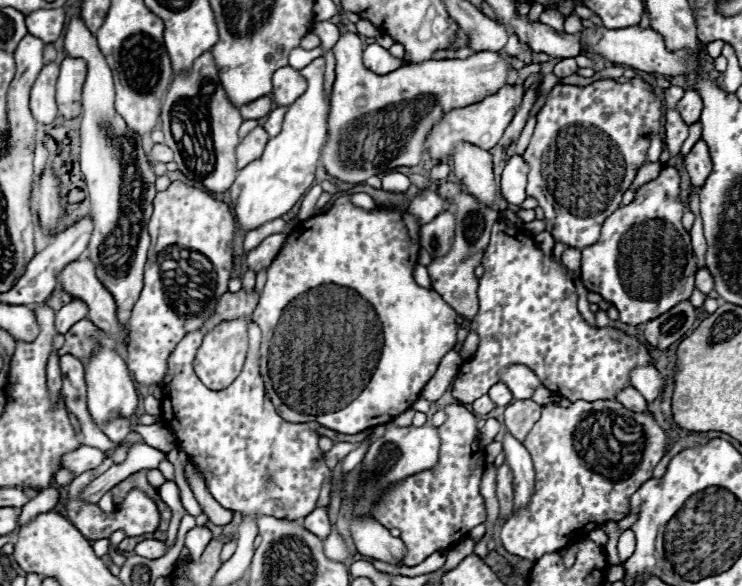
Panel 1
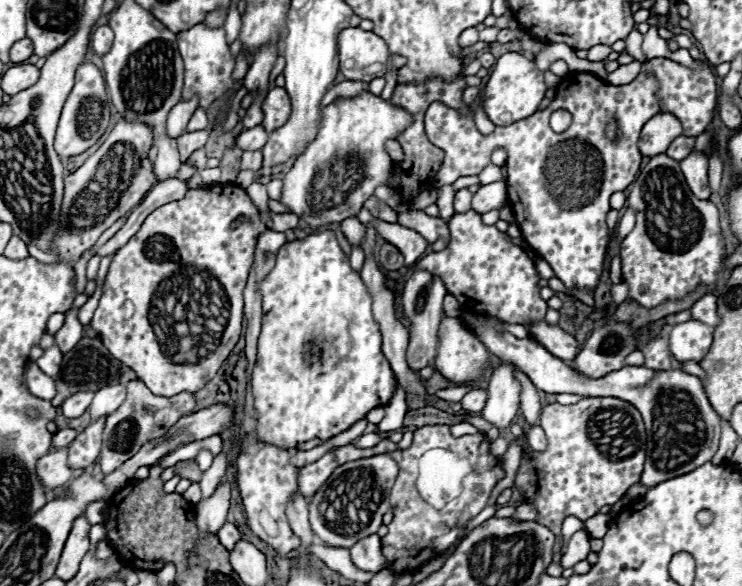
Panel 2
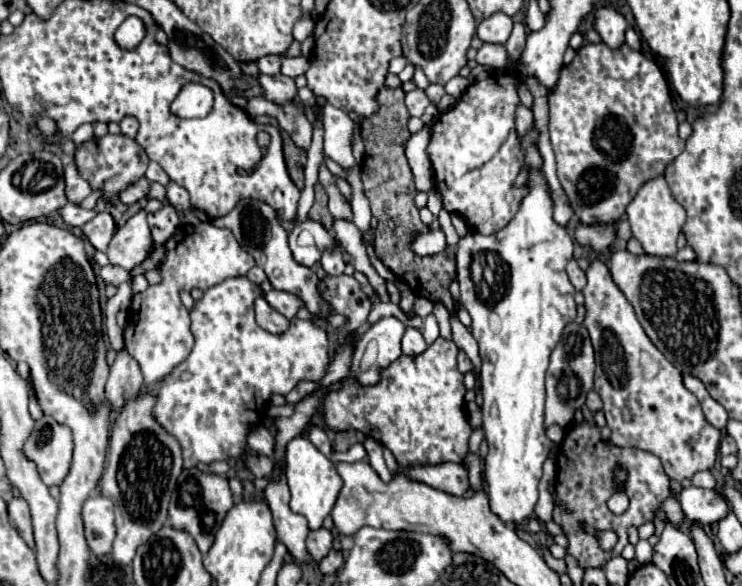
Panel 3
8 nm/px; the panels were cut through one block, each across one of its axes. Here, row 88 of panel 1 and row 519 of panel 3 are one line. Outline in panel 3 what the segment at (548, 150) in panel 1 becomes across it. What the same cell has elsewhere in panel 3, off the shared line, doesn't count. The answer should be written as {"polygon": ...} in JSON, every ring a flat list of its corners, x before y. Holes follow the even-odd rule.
{"polygon":[[588,422,572,424,566,430,566,436,560,444,560,450,556,454,556,506,552,512,552,520,562,528,562,532,568,538,566,554,574,556,580,564,580,568,604,568,608,558,614,558,616,554,622,552,622,548,628,544,626,530,628,526,640,526,644,522,654,520,656,510,662,506,664,498,672,496,670,490,670,478,664,474,660,458,646,450,636,450,636,448,618,448,610,440,602,440,600,428,592,426],[616,468,622,468,628,476,624,482,624,492,630,498,628,512,616,516,608,510,606,502,608,498,618,492,618,482,616,482],[582,524,590,524,596,530,614,530,618,534,618,544,614,550,604,552,598,546,598,540,588,534]]}

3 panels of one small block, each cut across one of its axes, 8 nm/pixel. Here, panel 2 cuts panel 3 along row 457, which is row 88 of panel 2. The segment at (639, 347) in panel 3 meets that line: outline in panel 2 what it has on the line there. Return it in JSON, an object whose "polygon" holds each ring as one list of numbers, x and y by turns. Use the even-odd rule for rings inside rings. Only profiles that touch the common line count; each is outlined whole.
{"polygon":[[652,58,642,64,644,74,652,74,658,80,658,104,660,112,674,114,682,124,684,136,698,136,702,134,714,118,718,106,718,92,716,92,716,76,708,68,708,64,700,64,698,68,688,68,670,58]]}

